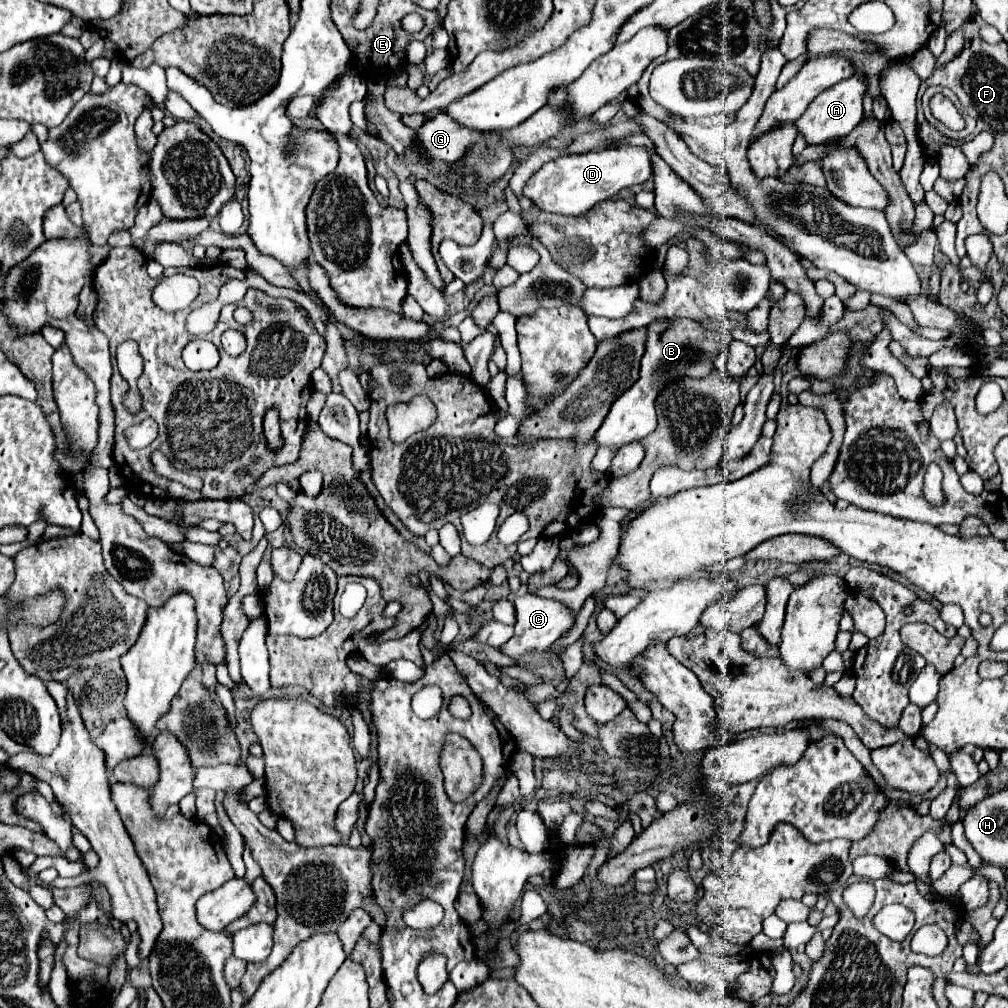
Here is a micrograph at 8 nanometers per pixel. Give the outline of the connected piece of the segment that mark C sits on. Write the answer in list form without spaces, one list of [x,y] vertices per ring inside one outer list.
[[[526,594],[522,598],[514,600],[514,608],[516,608],[516,624],[514,624],[514,636],[500,648],[500,652],[504,652],[510,658],[520,658],[526,656],[530,652],[544,652],[548,650],[560,636],[564,630],[568,630],[574,622],[572,612],[568,610],[568,606],[564,606],[558,600],[552,598],[542,598],[542,596],[534,596],[534,594]]]

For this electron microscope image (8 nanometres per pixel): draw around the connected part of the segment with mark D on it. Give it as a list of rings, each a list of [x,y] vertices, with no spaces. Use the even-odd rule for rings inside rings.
[[[638,146],[600,148],[586,154],[572,154],[544,164],[524,186],[524,196],[542,212],[560,216],[582,216],[596,204],[610,200],[622,188],[642,184],[652,176],[650,154]]]

